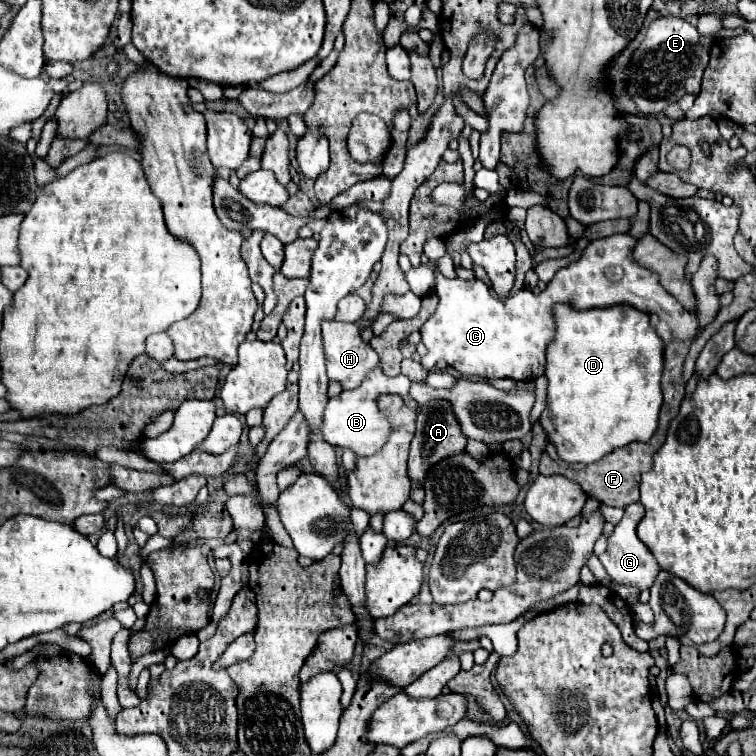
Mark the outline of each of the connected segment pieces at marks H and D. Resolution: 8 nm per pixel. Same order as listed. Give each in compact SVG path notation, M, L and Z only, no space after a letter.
M331 320L331 324L323 324L323 346L329 380L337 380L343 386L343 390L357 388L363 382L363 378L379 364L377 352L367 342L363 342L357 324L345 324L335 320Z
M563 302L563 304L557 304L557 306L555 306L555 320L559 320L559 324L557 324L557 334L555 334L555 340L551 342L551 348L549 348L549 352L547 352L545 376L547 376L547 380L549 380L549 392L547 392L547 408L545 408L545 410L543 410L543 414L541 414L541 424L543 424L543 428L545 428L545 432L547 432L549 440L557 446L559 456L561 456L563 460L567 460L567 462L585 462L585 464L591 464L591 462L595 462L595 460L601 460L601 458L605 456L605 452L611 452L613 448L621 448L623 444L629 444L629 442L647 442L647 440L651 440L651 436L653 436L653 434L655 434L655 430L657 430L657 414L659 414L659 408L661 408L661 402L663 402L663 392L661 392L661 376L663 376L663 350L665 350L665 344L663 344L663 340L659 338L657 330L651 326L651 320L649 320L647 312L641 312L641 310L637 310L637 308L629 306L629 304L607 306L607 308L585 308L585 310L581 310L581 308L575 308L573 304Z

